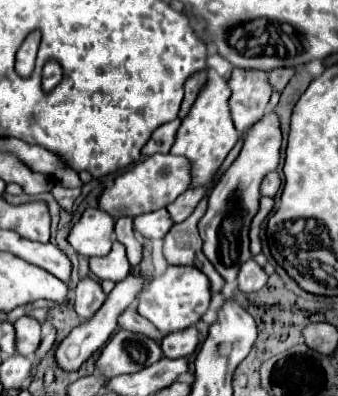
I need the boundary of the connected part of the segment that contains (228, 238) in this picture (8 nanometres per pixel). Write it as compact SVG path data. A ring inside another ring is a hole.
M267 113L263 115L261 121L257 121L247 131L247 139L243 143L239 157L233 161L233 165L227 169L227 173L221 177L221 181L209 195L207 213L199 221L199 235L203 239L203 255L213 263L215 271L227 283L235 281L241 263L245 263L251 257L247 231L249 231L249 223L253 215L257 213L259 183L265 173L277 169L279 151L281 151L279 121L275 113Z

